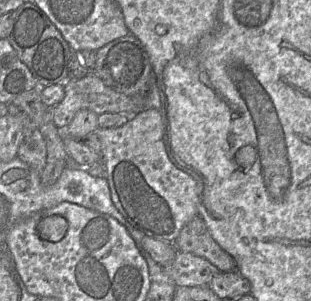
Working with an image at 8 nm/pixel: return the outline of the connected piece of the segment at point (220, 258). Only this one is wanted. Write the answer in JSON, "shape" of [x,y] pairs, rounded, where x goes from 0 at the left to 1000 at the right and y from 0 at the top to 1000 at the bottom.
{"shape":[[[643,718],[624,721],[582,761],[553,814],[569,834],[659,857],[707,904],[759,894],[752,860],[695,807]]]}

